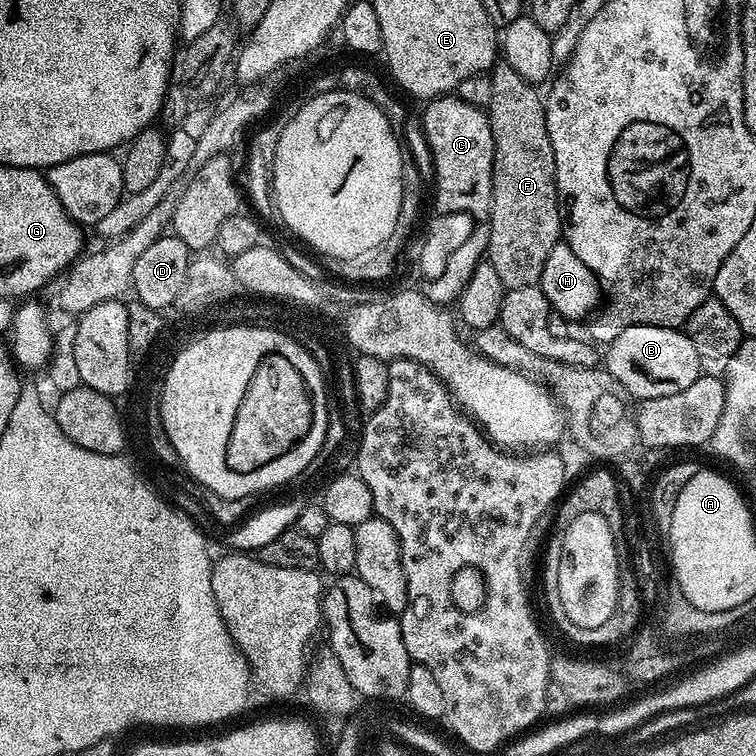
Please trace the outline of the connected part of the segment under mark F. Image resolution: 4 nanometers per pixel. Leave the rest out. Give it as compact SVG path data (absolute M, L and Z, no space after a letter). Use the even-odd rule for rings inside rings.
M503 62L492 65L490 75L494 82L494 98L490 98L490 106L487 108L490 130L494 134L494 170L492 171L492 205L490 206L490 238L488 239L488 250L486 253L487 263L498 270L498 278L502 278L505 289L517 288L518 286L530 286L539 284L542 278L542 266L546 266L546 258L550 258L550 250L554 250L556 244L562 240L562 225L560 223L560 200L556 196L556 171L554 170L554 146L550 146L550 134L546 130L546 114L544 113L545 101L538 93L537 85L526 82L522 74L514 71L514 66Z

